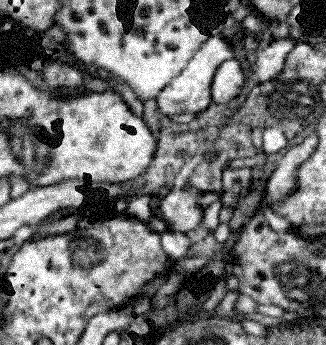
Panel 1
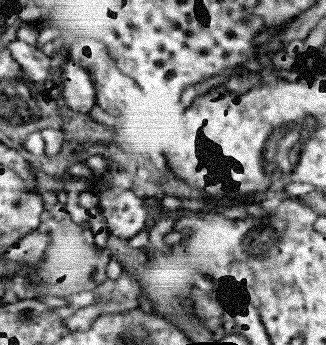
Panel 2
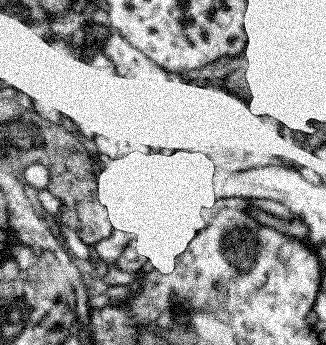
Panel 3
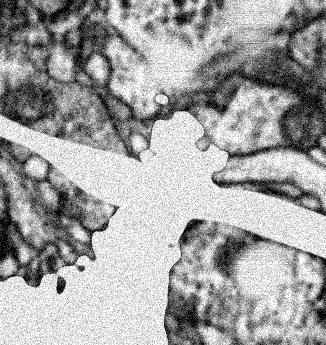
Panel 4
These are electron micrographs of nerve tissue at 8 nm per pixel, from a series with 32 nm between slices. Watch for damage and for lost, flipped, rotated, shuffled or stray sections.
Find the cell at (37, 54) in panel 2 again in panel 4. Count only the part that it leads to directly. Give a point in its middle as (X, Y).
(62, 64)

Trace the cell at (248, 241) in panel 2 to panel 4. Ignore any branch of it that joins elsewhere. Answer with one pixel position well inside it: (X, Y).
(218, 274)

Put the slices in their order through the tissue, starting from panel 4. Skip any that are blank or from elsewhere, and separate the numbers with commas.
4, 3, 1, 2

